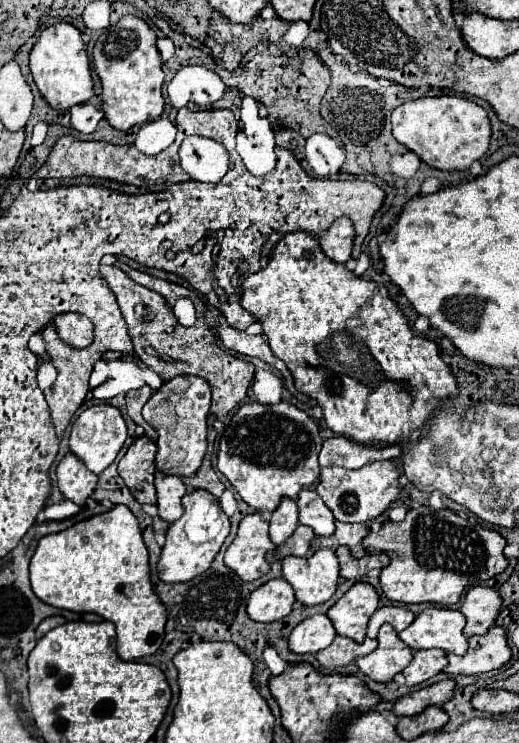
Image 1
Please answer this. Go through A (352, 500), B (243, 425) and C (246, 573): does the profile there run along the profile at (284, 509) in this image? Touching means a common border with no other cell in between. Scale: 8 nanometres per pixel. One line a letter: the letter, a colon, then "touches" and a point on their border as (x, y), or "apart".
A: apart
B: touches (281, 500)
C: touches (269, 535)

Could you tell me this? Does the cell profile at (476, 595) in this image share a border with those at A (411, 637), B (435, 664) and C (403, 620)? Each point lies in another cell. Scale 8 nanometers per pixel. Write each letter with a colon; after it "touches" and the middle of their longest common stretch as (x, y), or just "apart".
A: touches (464, 623)
B: apart
C: apart

